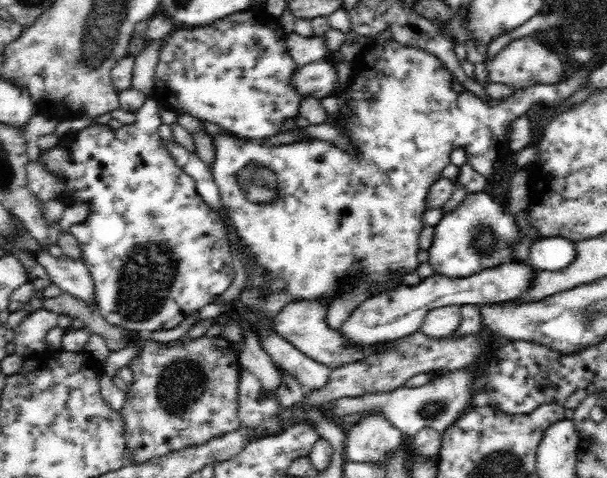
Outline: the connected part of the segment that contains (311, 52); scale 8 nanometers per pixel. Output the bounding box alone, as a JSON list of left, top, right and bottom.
[287,32,330,66]

